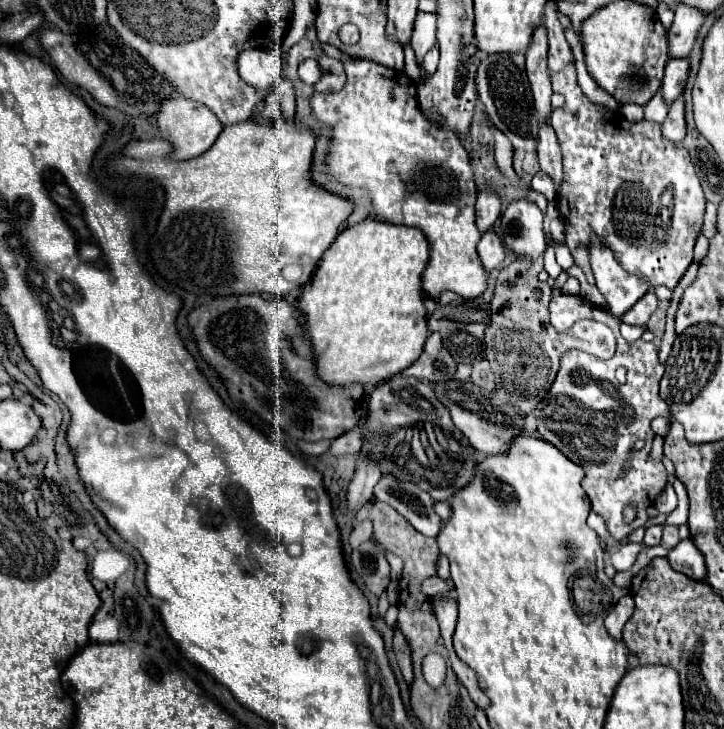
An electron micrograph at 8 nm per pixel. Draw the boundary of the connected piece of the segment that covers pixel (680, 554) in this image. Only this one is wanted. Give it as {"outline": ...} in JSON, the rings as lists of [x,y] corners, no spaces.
{"outline":[[[683,539],[673,549],[669,549],[667,561],[671,563],[673,569],[677,567],[687,577],[693,577],[695,581],[705,581],[705,561],[703,561],[701,553],[697,553],[697,549],[693,549],[691,539]]]}

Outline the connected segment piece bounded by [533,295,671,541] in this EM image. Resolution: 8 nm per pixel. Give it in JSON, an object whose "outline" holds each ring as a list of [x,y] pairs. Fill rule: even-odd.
{"outline":[[[553,297],[549,311],[551,325],[559,333],[569,331],[581,319],[599,319],[607,327],[613,327],[617,335],[617,353],[607,361],[579,349],[569,349],[561,357],[561,367],[549,393],[539,401],[533,413],[537,419],[537,433],[545,437],[545,441],[557,445],[557,449],[561,449],[573,463],[579,463],[585,469],[585,479],[581,481],[583,491],[591,499],[593,511],[607,519],[607,529],[613,539],[621,541],[633,529],[647,523],[647,507],[653,505],[657,495],[667,485],[663,463],[649,461],[649,449],[655,439],[651,421],[655,417],[671,417],[669,405],[659,397],[663,365],[657,359],[657,347],[653,343],[643,339],[627,343],[617,331],[621,321],[603,309],[599,317],[599,309],[583,297]],[[619,369],[625,369],[623,383],[617,377]],[[635,443],[641,443],[641,449],[633,453],[629,475],[621,475],[621,465]],[[627,505],[635,507],[637,511],[631,523],[625,521]]]}

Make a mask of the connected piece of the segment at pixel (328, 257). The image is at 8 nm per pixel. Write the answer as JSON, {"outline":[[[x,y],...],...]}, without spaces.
{"outline":[[[365,219],[355,227],[347,227],[321,257],[313,277],[303,285],[297,309],[303,313],[303,331],[309,335],[313,349],[315,375],[331,385],[359,383],[365,389],[375,387],[409,367],[421,353],[427,339],[421,291],[421,273],[429,259],[425,235],[407,225],[389,225],[383,221]]]}

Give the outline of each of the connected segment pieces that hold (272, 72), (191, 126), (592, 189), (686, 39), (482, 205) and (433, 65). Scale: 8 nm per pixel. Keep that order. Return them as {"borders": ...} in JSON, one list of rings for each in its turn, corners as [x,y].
{"borders":[[[[249,49],[237,59],[239,77],[255,87],[267,91],[283,71],[283,61],[273,49]]],[[[181,97],[167,99],[161,105],[161,111],[155,115],[155,121],[157,121],[159,133],[165,133],[163,139],[173,145],[173,153],[169,153],[169,157],[179,159],[179,161],[193,159],[193,157],[199,157],[201,153],[205,153],[223,131],[221,121],[215,117],[215,113],[211,109],[205,109],[205,105],[197,105],[195,101],[185,101]]],[[[565,69],[565,73],[557,73],[557,77],[551,77],[553,81],[553,91],[555,93],[561,93],[565,97],[565,107],[563,109],[553,109],[551,113],[551,123],[553,123],[553,129],[559,137],[559,143],[561,143],[561,151],[563,151],[563,183],[561,183],[561,189],[559,189],[559,195],[557,195],[557,207],[559,207],[559,215],[561,215],[561,221],[565,225],[565,243],[569,247],[571,253],[577,253],[577,249],[589,249],[591,245],[591,237],[597,237],[605,247],[609,247],[617,259],[617,263],[627,271],[627,273],[633,273],[633,275],[639,275],[645,279],[645,283],[649,283],[649,287],[657,287],[657,285],[665,285],[669,289],[673,289],[679,279],[683,277],[683,273],[687,271],[689,263],[693,261],[693,245],[695,245],[695,237],[701,229],[701,223],[703,223],[703,213],[705,213],[705,197],[703,197],[703,189],[701,189],[701,181],[697,177],[697,171],[695,171],[695,165],[691,161],[691,155],[689,151],[683,147],[683,145],[673,145],[671,141],[665,141],[661,137],[661,125],[653,123],[653,121],[639,121],[639,123],[631,123],[627,121],[621,113],[609,113],[605,111],[605,117],[603,113],[599,113],[599,109],[603,107],[597,107],[593,105],[581,91],[581,87],[577,85],[577,75],[575,75],[575,69]]],[[[679,5],[675,9],[675,19],[669,27],[669,57],[683,59],[689,55],[699,27],[703,25],[705,15],[699,9]]],[[[481,191],[477,197],[477,229],[481,233],[487,233],[489,229],[493,229],[497,225],[497,221],[501,219],[501,201],[499,195],[491,193],[491,191]]],[[[433,47],[427,55],[423,57],[423,69],[433,75],[435,69],[437,69],[437,61],[439,61],[439,49],[438,47]]]]}

